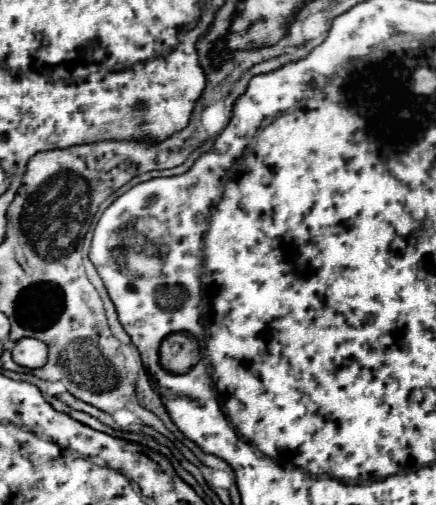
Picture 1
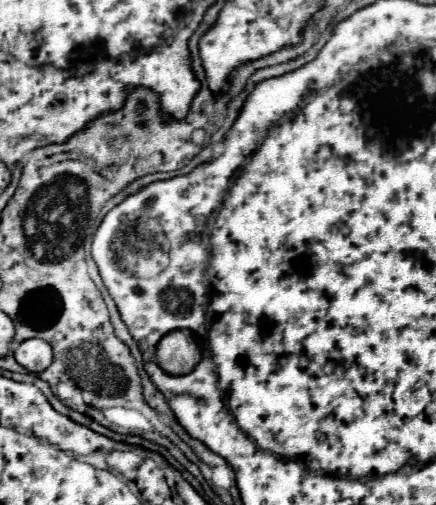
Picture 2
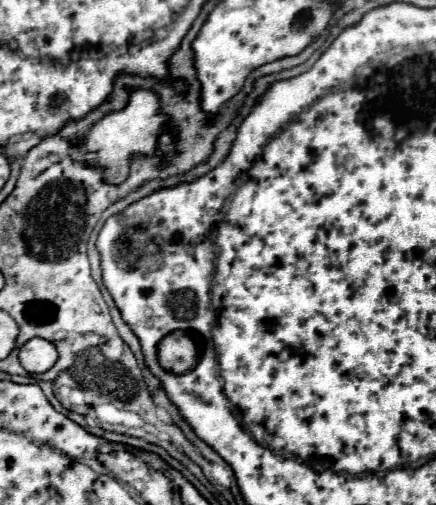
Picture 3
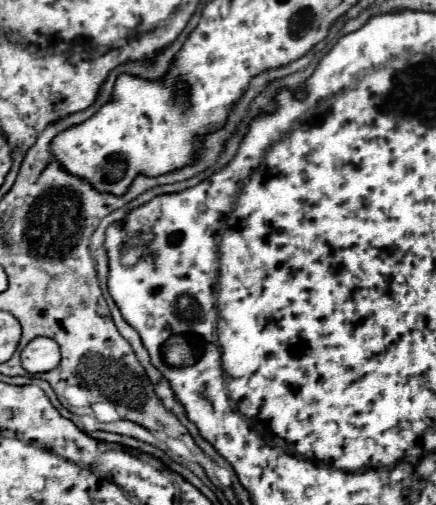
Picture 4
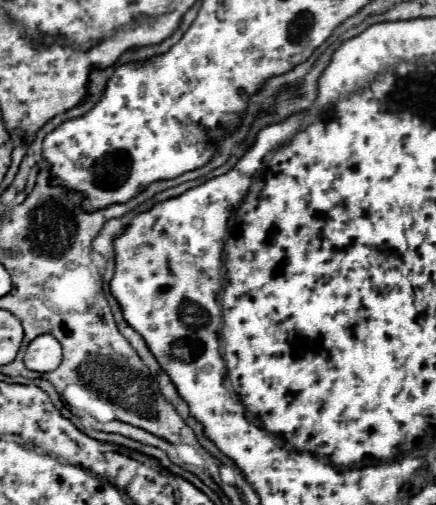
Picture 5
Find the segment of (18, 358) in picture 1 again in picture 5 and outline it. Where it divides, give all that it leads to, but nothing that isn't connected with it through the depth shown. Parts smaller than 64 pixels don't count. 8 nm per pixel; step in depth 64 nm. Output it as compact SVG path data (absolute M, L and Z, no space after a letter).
M42 334L30 342L24 354L24 364L36 372L52 372L62 362L62 346L52 334Z

